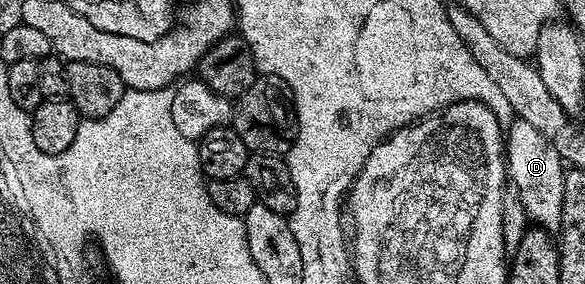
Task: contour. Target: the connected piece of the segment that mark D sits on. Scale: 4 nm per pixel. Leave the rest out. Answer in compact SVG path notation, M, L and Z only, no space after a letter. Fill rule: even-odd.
M515 118L509 124L504 137L506 149L506 173L509 182L518 191L520 205L524 205L527 220L544 231L558 233L562 230L562 210L564 209L564 177L567 168L560 153L552 146L548 137L543 137L528 121Z

